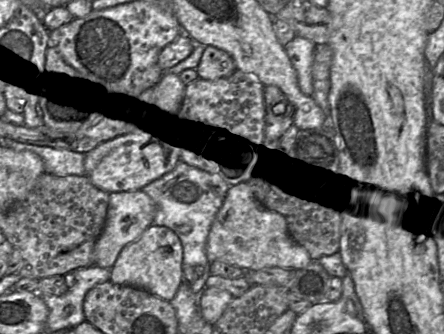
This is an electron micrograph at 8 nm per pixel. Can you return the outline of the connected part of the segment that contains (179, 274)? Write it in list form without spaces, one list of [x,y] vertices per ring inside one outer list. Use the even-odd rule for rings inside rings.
[[[150,225],[134,242],[126,245],[110,268],[110,281],[144,289],[171,301],[183,282],[183,247],[177,234],[166,226]]]

